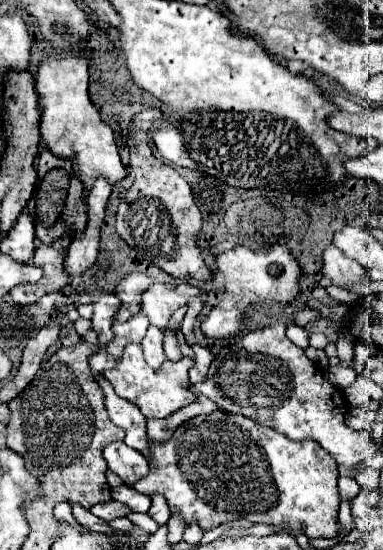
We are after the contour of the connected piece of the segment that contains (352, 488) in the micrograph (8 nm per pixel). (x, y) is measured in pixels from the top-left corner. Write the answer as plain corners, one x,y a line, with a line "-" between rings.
339,476
339,496
341,496
341,500
347,500
347,502
353,502
355,498
357,498
357,494
359,494
359,484
353,480
353,478
349,478
349,476

